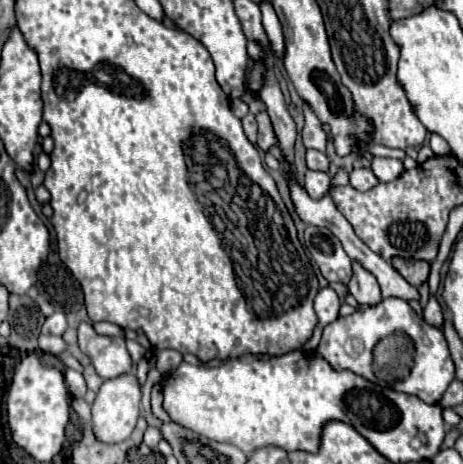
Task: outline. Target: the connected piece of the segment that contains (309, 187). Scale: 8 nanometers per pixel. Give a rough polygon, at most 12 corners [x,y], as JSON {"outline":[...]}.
{"outline":[[307,171],[305,191],[321,199],[329,191],[327,173]]}

